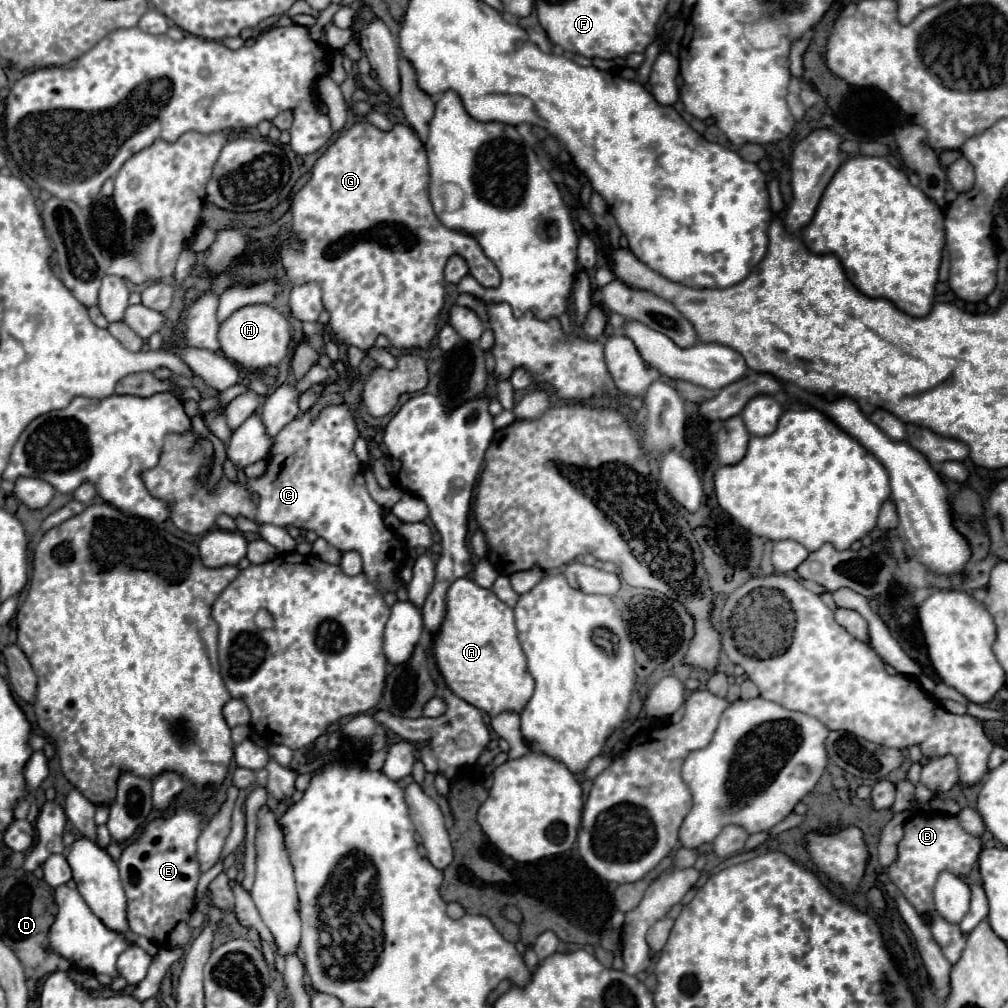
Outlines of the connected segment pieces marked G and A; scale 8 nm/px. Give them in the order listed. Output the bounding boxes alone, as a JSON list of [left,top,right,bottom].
[[281,122,499,350],[431,578,533,716]]

